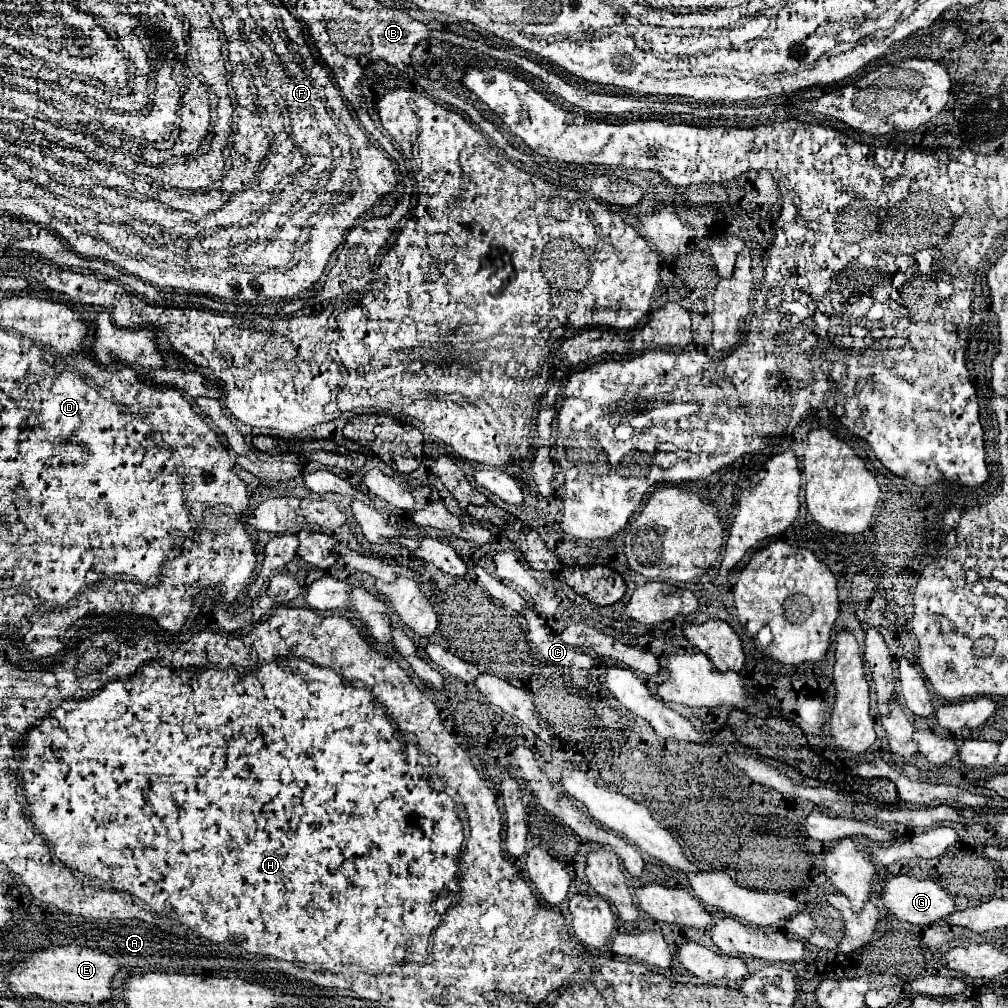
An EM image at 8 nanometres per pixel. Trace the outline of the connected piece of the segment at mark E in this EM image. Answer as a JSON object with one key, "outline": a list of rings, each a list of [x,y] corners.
{"outline":[[[51,945],[31,958],[25,958],[11,970],[9,974],[9,986],[19,996],[39,996],[51,1002],[85,1002],[85,1004],[99,1004],[107,1002],[115,996],[113,990],[113,978],[121,970],[121,964],[115,960],[115,956],[85,948],[78,945]]]}

